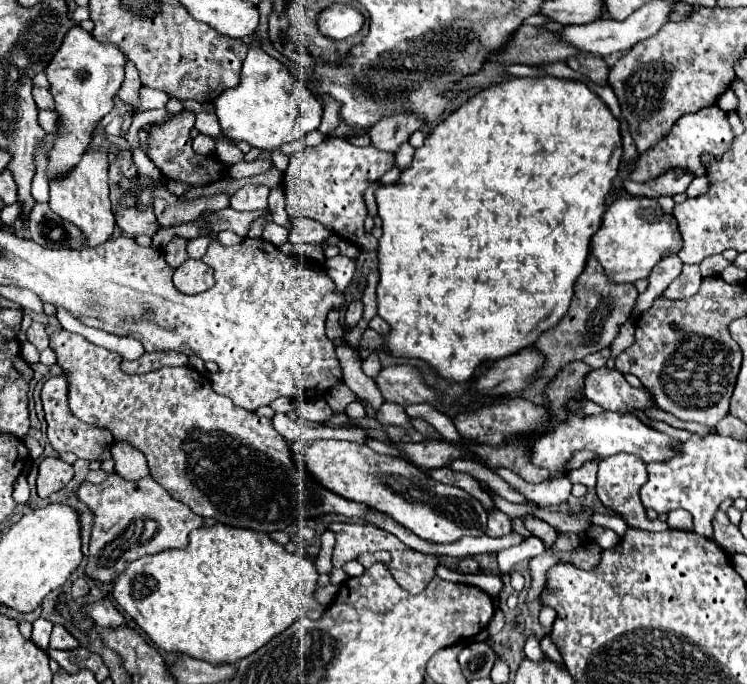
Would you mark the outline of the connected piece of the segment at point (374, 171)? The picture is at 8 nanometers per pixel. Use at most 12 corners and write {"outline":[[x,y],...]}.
{"outline":[[325,137],[291,155],[289,217],[311,217],[361,251],[365,191],[395,155]]}

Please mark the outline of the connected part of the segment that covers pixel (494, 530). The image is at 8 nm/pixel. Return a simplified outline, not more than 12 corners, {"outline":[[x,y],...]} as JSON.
{"outline":[[497,507],[489,511],[489,537],[511,533],[511,519]]}

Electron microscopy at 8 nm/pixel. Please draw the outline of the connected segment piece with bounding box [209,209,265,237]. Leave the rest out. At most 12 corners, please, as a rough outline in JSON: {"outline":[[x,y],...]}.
{"outline":[[217,211],[209,217],[211,231],[235,231],[247,237],[253,219],[265,211]]}

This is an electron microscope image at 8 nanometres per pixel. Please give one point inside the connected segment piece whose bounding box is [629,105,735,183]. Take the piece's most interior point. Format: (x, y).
(708, 131)

